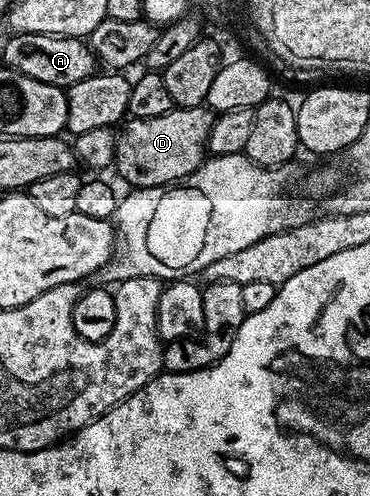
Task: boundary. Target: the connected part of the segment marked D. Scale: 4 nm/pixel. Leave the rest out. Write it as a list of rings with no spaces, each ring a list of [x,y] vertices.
[[[175,106],[167,114],[159,114],[159,118],[126,119],[117,137],[115,172],[137,190],[164,188],[184,180],[206,159],[214,119],[214,113],[205,106]]]

